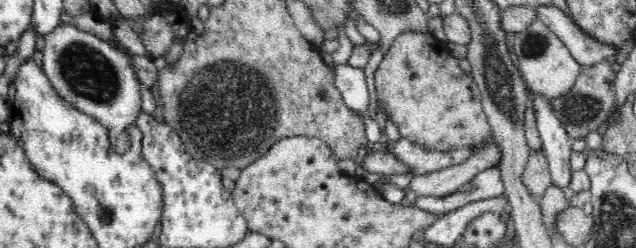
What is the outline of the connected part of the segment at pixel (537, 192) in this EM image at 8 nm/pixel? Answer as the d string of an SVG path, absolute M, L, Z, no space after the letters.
M543 149L538 151L531 150L525 170L521 172L521 181L523 185L529 189L529 194L534 200L539 200L551 185L551 173L547 166L547 155L543 153Z

